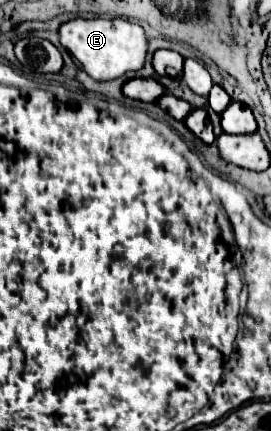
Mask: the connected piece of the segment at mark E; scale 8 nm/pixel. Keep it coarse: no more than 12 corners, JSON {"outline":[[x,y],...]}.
{"outline":[[75,18],[63,48],[97,82],[145,64],[145,30],[123,18]]}

